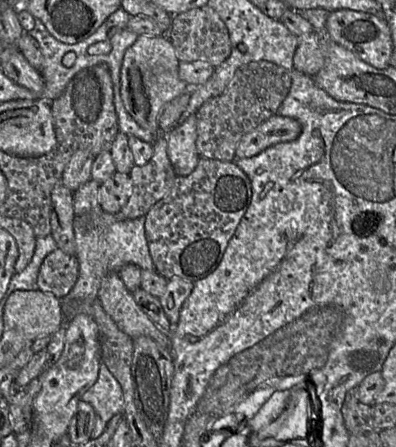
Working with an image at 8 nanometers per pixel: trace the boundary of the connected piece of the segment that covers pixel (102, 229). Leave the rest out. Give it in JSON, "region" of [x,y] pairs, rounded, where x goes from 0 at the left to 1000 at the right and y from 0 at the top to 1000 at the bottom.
{"region":[[[217,477],[189,483],[187,532],[192,575],[199,588],[194,629],[164,664],[184,671],[247,667],[258,624],[275,609],[298,609],[318,591],[341,591],[354,602],[391,604],[366,526],[366,485],[303,490],[290,479]]]}

